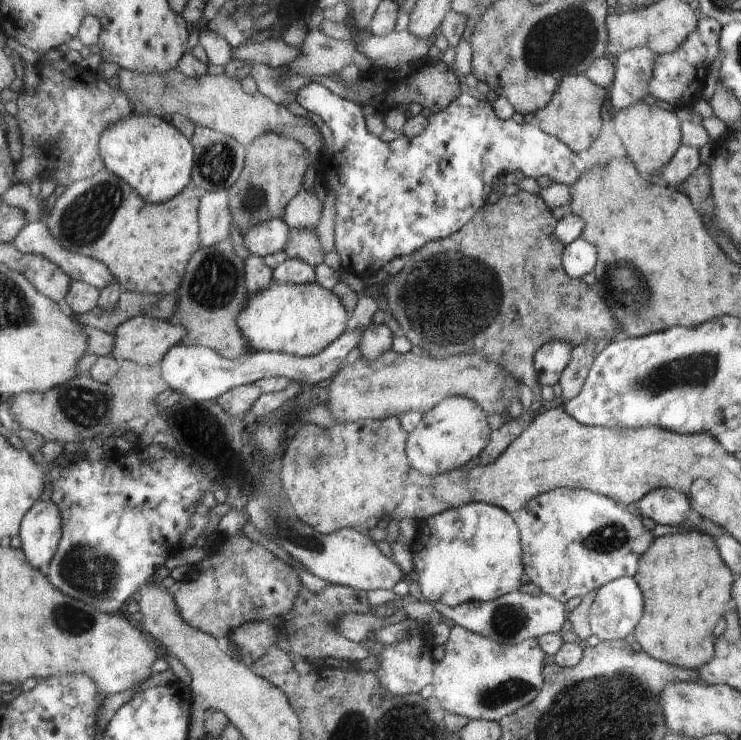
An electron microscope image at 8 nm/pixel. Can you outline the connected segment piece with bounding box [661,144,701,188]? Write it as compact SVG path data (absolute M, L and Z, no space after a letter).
M682 144L668 166L665 166L661 181L667 182L671 187L685 181L701 165L699 157L700 148Z

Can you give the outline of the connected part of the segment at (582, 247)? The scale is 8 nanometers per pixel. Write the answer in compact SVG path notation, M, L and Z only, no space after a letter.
M581 236L574 242L566 245L563 255L563 266L566 274L574 278L582 278L588 272L592 272L597 266L597 248L593 243L585 241Z

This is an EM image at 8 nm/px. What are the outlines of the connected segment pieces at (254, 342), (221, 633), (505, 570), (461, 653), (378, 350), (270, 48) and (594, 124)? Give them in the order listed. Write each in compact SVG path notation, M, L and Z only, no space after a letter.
M272 280L264 291L250 296L237 325L254 353L268 351L309 357L321 353L346 332L349 318L338 296L318 282L290 284Z
M241 530L234 536L221 538L218 548L218 552L210 553L198 563L194 574L190 579L185 578L173 595L181 617L190 626L219 639L227 637L245 623L270 622L271 618L288 613L293 608L301 590L298 574L290 565L246 538Z
M472 501L465 505L443 510L419 523L415 539L410 543L413 565L418 573L422 596L433 603L457 607L468 601L493 601L502 595L518 591L524 574L524 548L520 548L520 531L515 520L502 507Z
M455 625L445 642L444 658L434 670L434 680L431 682L434 689L433 697L448 713L461 714L469 719L499 721L502 717L516 712L521 706L528 705L541 692L540 670L544 668L544 653L537 639L525 639L521 643L501 645Z
M372 323L361 334L356 347L364 359L377 360L383 353L392 349L394 335L387 323Z
M283 38L266 39L262 42L240 45L233 49L234 58L250 64L266 64L270 68L286 69L287 64L300 56L300 49L289 46Z
M586 74L566 75L557 86L553 100L544 109L535 113L536 124L546 131L546 134L554 135L565 142L570 150L580 156L601 134L600 128L603 128L603 122L600 122L600 108L605 103L606 88L600 88Z

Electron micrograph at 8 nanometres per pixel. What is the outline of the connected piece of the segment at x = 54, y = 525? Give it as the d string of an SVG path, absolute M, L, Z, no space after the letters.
M50 499L38 501L23 522L22 548L43 575L48 575L50 561L57 554L63 528L61 513Z

